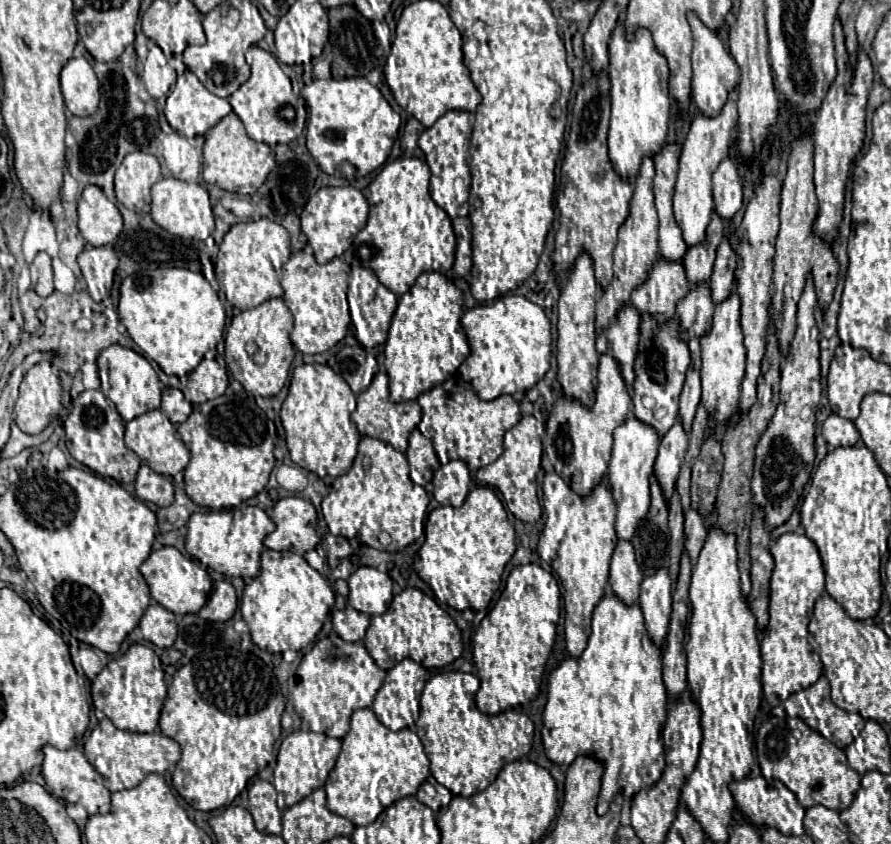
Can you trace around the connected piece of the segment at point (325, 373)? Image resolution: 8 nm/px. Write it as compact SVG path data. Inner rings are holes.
M319 363L295 367L291 385L289 385L289 395L283 401L283 407L279 413L283 427L285 427L285 441L287 441L287 449L291 453L293 463L297 463L299 467L303 467L307 471L317 473L319 477L345 475L349 471L349 467L353 465L353 459L357 455L357 445L361 439L355 423L351 421L353 411L355 411L355 395L351 391L351 387L331 367L319 365Z

